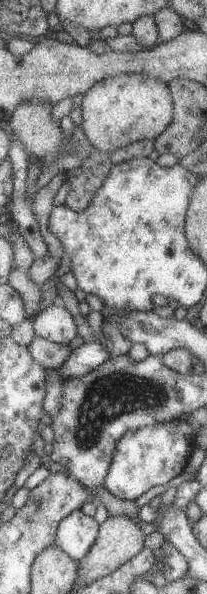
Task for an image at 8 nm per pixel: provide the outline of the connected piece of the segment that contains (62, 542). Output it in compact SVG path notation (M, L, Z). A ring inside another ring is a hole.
M75 509L59 521L54 544L77 562L91 548L97 533L98 524L93 517Z

